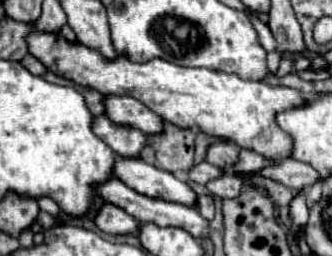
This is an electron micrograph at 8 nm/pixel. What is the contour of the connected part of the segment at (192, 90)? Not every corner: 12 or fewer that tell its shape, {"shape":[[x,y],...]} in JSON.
{"shape":[[58,32],[28,52],[56,76],[132,96],[170,124],[290,156],[292,88],[162,58],[108,60]]}

